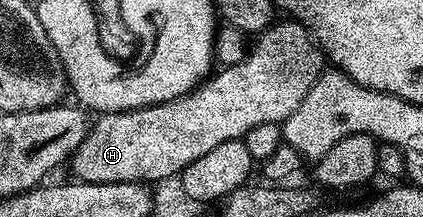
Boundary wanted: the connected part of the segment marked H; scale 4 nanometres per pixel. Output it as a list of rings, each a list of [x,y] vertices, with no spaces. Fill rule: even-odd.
[[[290,17],[272,22],[270,27],[260,31],[250,44],[245,61],[232,67],[216,70],[187,95],[177,97],[168,103],[142,107],[132,111],[108,111],[90,124],[86,137],[75,150],[69,161],[69,168],[80,182],[84,183],[141,183],[155,185],[158,179],[171,179],[183,174],[183,170],[197,157],[209,153],[209,149],[222,145],[224,141],[243,139],[251,129],[265,122],[282,124],[290,117],[293,109],[305,101],[305,93],[313,89],[315,82],[325,70],[325,56],[319,44],[311,38],[310,31],[302,23]]]

